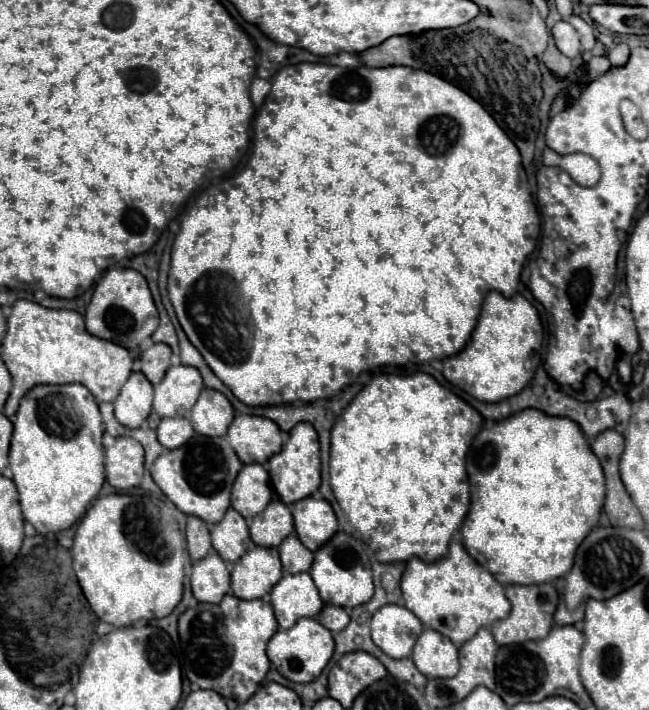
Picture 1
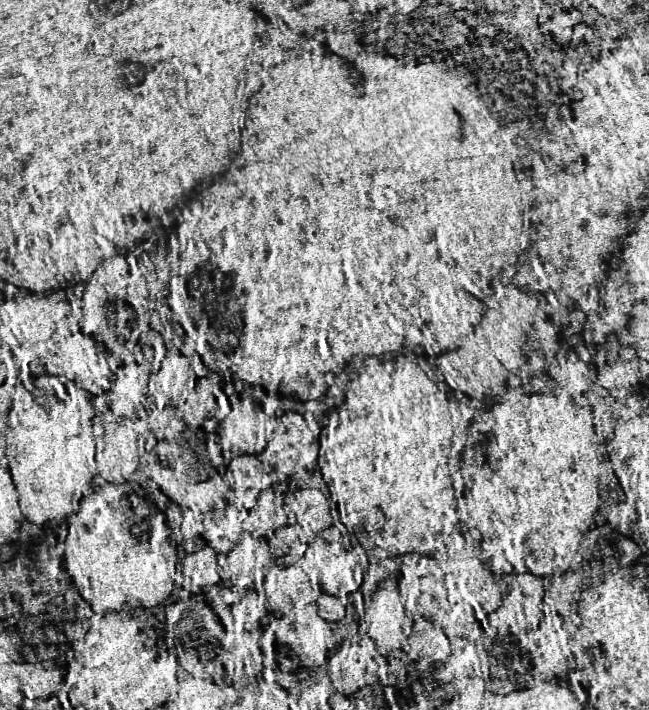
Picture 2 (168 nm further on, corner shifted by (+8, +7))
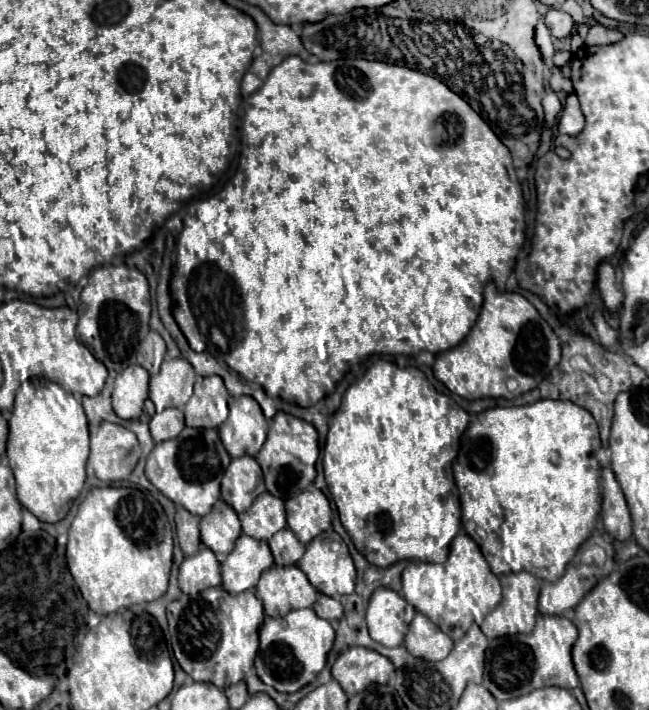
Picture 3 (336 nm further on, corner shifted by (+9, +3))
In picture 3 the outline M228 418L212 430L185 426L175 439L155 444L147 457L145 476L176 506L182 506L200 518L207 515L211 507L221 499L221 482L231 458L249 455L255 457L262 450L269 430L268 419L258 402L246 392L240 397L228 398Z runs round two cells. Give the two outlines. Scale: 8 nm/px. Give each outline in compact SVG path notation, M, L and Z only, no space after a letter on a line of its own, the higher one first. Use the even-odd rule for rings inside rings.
M242 392L240 397L229 396L228 408L228 418L216 428L223 447L231 458L255 457L262 450L269 430L268 419L261 406Z
M185 426L175 439L155 444L147 457L145 476L176 506L182 506L200 518L207 515L211 507L221 499L223 472L231 461L216 429L205 430Z

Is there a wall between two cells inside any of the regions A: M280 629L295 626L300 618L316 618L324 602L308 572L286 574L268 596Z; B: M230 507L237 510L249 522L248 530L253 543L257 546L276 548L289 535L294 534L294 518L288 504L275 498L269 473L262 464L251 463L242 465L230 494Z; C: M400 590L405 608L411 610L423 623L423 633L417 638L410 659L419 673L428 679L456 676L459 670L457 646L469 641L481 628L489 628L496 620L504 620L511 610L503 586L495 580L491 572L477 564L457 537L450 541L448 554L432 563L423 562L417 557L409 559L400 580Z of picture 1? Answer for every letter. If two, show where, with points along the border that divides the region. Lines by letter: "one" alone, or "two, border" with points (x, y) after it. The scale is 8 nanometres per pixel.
A: one
B: two, border (274, 497), (259, 513), (255, 514), (248, 521)
C: two, border (424, 628), (430, 627), (435, 629), (445, 635), (456, 646)

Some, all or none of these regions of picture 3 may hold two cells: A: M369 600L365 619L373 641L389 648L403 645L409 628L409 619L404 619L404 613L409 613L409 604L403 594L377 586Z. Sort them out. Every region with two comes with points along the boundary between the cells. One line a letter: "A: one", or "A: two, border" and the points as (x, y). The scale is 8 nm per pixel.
A: one

